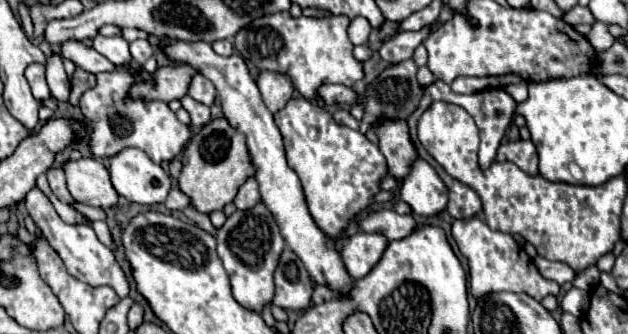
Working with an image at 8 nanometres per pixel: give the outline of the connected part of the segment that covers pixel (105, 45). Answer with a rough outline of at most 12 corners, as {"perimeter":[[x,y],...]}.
{"perimeter":[[121,36],[93,38],[93,48],[113,64],[131,62]]}

